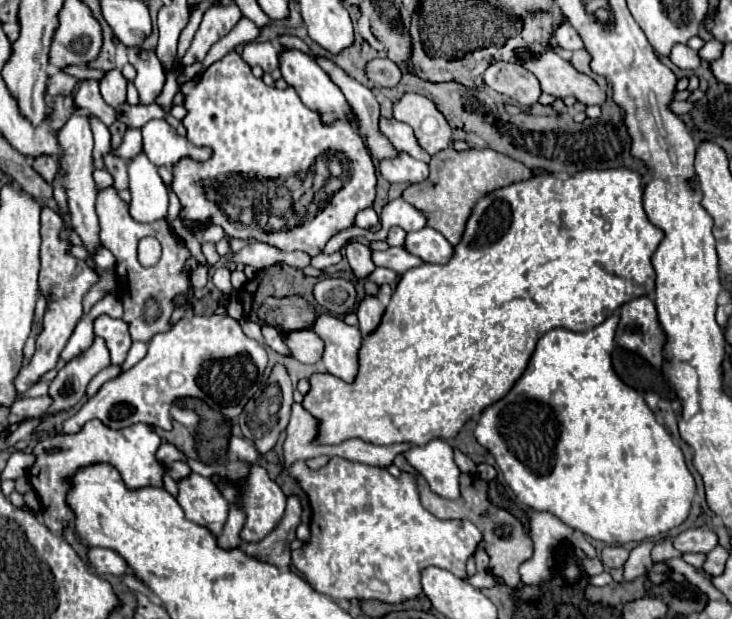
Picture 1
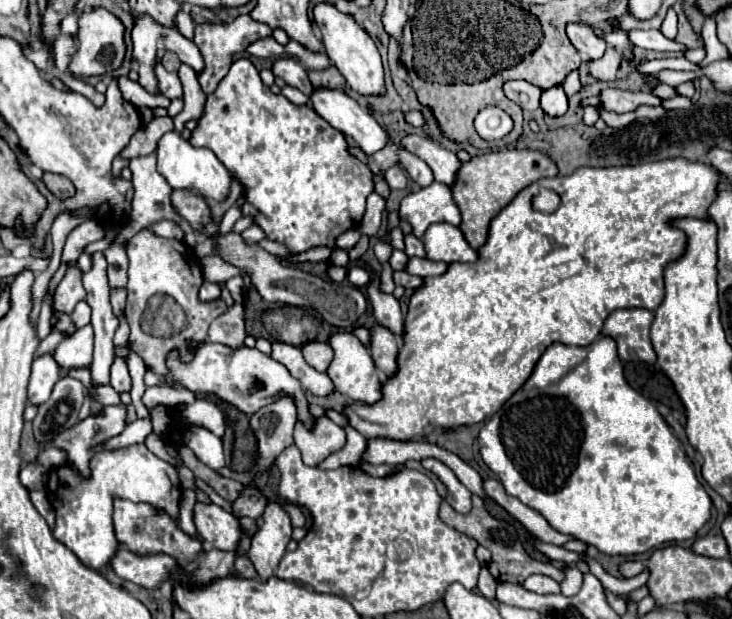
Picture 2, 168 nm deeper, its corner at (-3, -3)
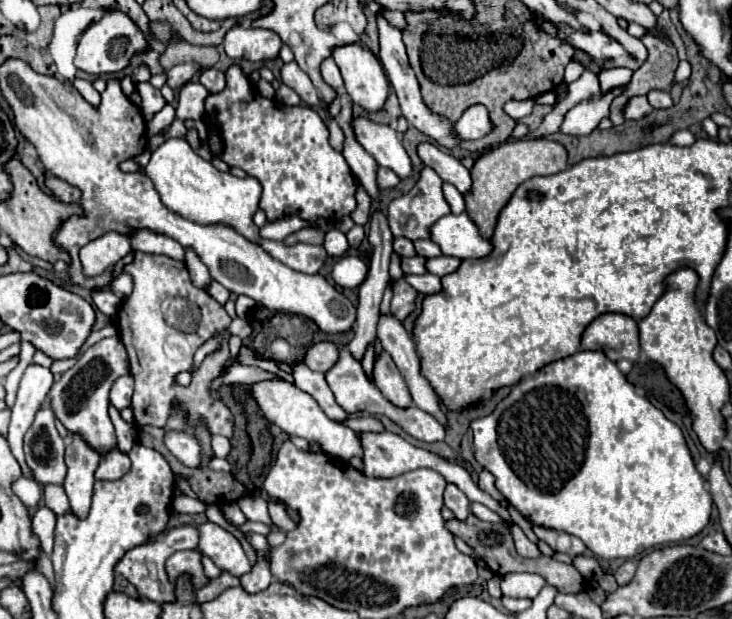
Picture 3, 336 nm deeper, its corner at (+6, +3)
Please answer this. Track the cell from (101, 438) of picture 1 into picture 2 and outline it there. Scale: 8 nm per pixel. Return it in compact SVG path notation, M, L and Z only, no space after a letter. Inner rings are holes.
M133 444L117 452L95 454L91 460L91 476L81 478L73 466L59 466L49 472L47 478L47 496L55 510L55 528L53 536L63 542L77 558L93 570L103 570L109 564L111 556L119 548L119 542L113 532L113 500L125 498L131 502L147 502L157 510L167 512L177 518L181 482L175 466L157 458L147 450L145 444Z

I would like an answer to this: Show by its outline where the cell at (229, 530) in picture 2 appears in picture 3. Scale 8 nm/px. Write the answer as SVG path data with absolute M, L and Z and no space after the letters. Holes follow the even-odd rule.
M204 522L200 528L200 552L208 556L222 572L228 572L236 578L250 572L250 562L240 546L240 542L220 526Z

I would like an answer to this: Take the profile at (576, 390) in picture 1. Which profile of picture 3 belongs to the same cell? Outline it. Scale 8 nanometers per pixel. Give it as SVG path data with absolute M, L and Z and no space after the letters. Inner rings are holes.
M580 350L574 356L568 356L564 360L556 360L552 364L544 366L534 378L520 380L512 388L510 396L504 398L496 406L494 414L472 420L470 428L476 436L476 440L474 440L476 460L496 476L496 488L504 494L504 498L532 524L578 536L586 544L586 548L596 554L596 558L606 558L606 560L634 558L636 554L642 554L652 546L678 544L682 540L688 540L688 538L696 536L698 532L702 532L702 528L710 522L712 498L710 498L710 492L706 490L706 482L704 482L702 474L696 470L696 466L692 462L692 456L690 456L682 430L674 422L670 422L662 414L662 410L658 410L654 404L650 404L647 397L639 396L635 386L624 378L624 374L616 368L616 364L612 360L608 360L602 352Z

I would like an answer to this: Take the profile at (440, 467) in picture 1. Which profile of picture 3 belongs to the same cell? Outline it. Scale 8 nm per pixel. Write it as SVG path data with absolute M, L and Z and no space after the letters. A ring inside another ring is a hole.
M448 484L446 486L446 492L444 492L444 506L448 506L456 520L466 520L468 514L470 514L470 500L464 496L464 492L460 492L454 484Z

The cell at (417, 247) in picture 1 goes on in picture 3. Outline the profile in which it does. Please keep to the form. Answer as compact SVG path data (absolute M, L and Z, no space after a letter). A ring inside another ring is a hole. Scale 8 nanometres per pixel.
M448 214L432 226L432 240L444 254L456 258L484 258L492 252L492 240L484 238L472 218L462 214Z

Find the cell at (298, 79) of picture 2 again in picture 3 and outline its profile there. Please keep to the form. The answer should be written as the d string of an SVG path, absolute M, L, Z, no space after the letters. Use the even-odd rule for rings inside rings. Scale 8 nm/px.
M296 62L284 64L284 68L282 68L280 74L282 74L282 82L284 82L286 86L290 86L290 88L302 98L302 102L304 102L306 106L316 106L316 104L320 104L320 98L318 98L318 92L316 92L316 88L314 88L314 84L310 82L308 74L298 68Z

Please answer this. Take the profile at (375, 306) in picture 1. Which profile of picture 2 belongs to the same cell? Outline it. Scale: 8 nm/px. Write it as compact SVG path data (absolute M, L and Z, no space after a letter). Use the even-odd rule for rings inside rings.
M375 324L371 328L371 356L375 366L385 376L393 376L397 372L397 352L399 352L399 338L385 326Z

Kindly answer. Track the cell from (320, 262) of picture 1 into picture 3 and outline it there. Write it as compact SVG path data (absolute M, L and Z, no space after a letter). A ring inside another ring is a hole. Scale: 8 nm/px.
M396 238L394 240L394 252L398 252L400 256L416 256L416 250L412 248L412 242L410 240L404 240L404 238Z

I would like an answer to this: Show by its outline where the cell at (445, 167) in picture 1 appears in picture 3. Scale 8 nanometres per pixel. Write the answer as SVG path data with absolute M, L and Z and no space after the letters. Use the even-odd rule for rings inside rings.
M516 140L482 154L472 168L472 192L466 196L466 212L478 224L484 238L492 238L500 210L506 206L514 190L534 176L550 176L568 168L568 152L554 140Z

